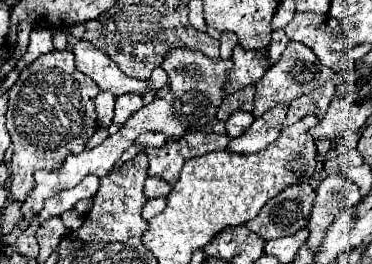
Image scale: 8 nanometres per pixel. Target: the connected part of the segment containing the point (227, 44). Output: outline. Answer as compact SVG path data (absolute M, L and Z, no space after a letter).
M224 32L224 34L220 36L220 58L224 58L224 60L232 58L232 48L234 48L236 44L238 44L236 34L234 34L234 32Z

